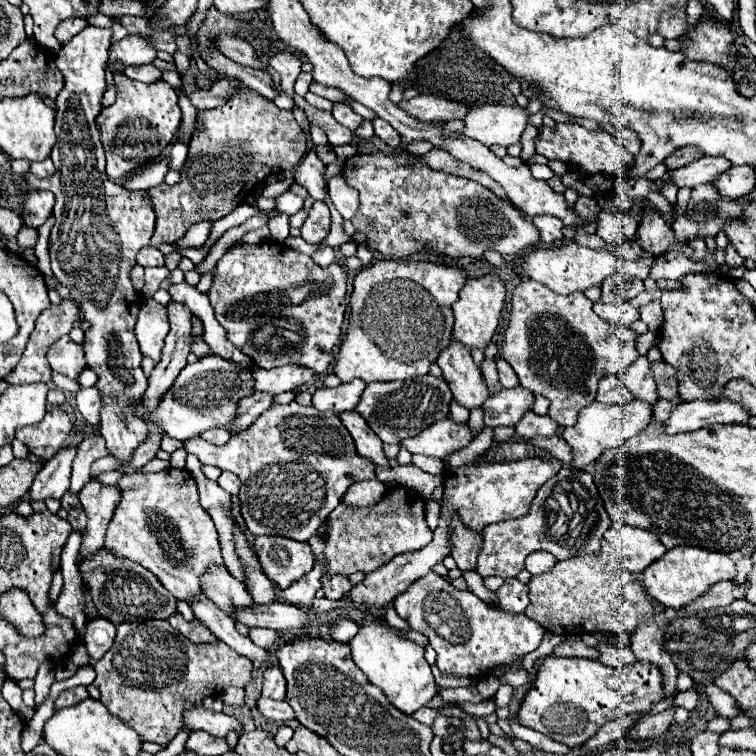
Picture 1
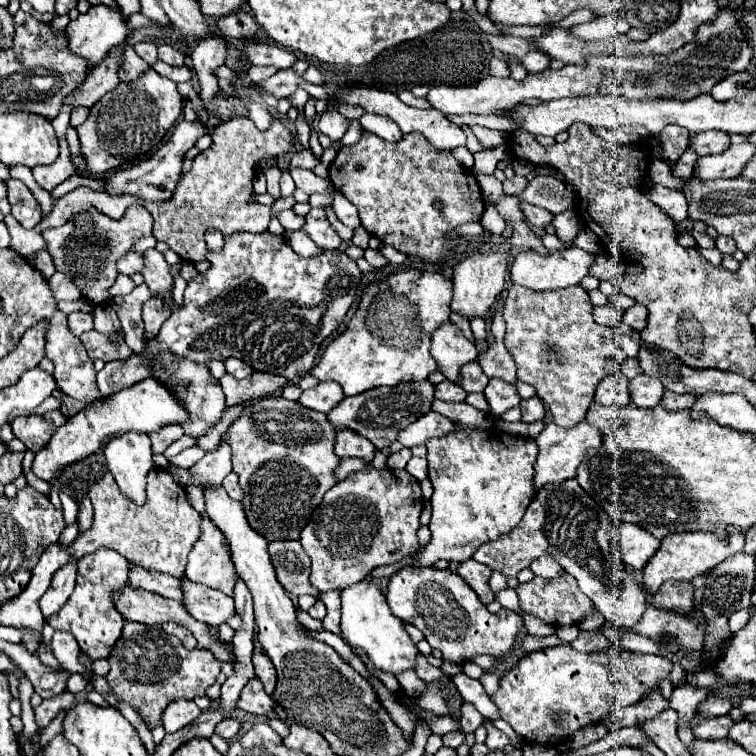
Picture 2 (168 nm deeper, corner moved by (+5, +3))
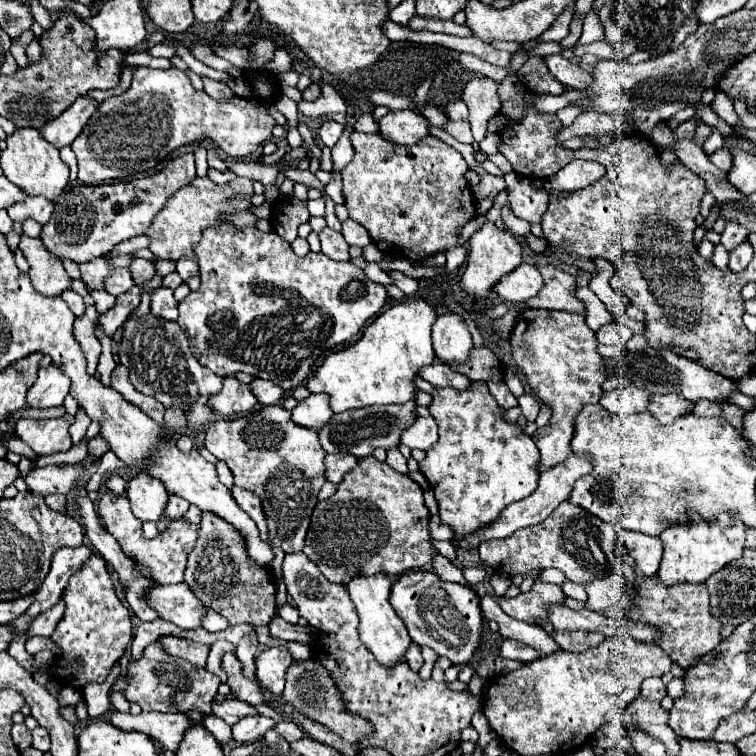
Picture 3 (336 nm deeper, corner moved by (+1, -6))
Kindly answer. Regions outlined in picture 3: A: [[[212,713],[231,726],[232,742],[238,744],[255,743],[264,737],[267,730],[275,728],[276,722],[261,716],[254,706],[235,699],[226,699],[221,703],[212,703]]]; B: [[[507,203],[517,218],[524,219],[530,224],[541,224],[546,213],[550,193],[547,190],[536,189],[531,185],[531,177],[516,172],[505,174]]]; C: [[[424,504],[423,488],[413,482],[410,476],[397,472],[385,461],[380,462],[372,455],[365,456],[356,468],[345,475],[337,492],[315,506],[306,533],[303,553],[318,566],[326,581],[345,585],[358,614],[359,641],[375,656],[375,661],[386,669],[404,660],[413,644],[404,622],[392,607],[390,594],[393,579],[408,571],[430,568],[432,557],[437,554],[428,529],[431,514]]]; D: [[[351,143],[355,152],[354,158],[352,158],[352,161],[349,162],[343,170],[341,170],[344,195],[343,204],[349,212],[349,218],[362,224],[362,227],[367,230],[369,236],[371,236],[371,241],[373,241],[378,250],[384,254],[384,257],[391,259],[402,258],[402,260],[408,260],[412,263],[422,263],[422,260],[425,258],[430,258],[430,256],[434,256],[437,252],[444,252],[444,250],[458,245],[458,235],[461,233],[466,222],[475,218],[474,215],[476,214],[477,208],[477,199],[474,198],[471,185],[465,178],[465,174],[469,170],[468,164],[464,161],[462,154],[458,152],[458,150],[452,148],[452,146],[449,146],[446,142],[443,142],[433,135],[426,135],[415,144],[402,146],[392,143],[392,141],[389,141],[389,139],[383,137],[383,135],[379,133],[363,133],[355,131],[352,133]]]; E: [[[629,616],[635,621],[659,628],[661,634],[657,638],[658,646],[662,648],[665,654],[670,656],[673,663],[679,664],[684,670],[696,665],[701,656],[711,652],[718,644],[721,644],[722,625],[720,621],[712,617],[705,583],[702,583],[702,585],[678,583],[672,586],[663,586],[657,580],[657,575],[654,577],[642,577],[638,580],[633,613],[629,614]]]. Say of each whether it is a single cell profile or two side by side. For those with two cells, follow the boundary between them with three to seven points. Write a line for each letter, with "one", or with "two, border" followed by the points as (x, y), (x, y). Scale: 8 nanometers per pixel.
A: two, border (258, 715), (241, 717), (231, 726)
B: one
C: two, border (392, 579), (385, 573), (375, 573), (373, 575), (354, 576), (345, 585)
D: one
E: one

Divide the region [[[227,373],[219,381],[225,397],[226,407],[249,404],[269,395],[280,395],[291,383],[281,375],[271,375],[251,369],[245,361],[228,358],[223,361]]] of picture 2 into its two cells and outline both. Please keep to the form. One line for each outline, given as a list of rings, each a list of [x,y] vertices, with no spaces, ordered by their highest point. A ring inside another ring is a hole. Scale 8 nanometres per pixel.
[[[236,358],[225,359],[223,363],[230,376],[234,376],[239,380],[249,378],[255,372],[254,369],[251,369],[250,365],[246,365],[245,361]]]
[[[255,370],[251,377],[236,379],[227,372],[220,379],[226,407],[230,405],[249,404],[269,395],[280,395],[287,384],[291,383],[281,375],[271,375]]]

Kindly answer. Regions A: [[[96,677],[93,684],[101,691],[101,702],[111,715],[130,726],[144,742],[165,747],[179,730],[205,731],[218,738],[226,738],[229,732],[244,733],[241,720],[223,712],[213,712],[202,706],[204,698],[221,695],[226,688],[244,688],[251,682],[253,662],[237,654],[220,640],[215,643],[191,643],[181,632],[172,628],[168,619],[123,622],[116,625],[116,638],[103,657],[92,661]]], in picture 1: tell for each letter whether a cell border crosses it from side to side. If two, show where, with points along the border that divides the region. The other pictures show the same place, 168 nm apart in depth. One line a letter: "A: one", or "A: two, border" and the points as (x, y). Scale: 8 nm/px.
A: two, border (201, 706), (189, 708), (183, 714), (182, 728)

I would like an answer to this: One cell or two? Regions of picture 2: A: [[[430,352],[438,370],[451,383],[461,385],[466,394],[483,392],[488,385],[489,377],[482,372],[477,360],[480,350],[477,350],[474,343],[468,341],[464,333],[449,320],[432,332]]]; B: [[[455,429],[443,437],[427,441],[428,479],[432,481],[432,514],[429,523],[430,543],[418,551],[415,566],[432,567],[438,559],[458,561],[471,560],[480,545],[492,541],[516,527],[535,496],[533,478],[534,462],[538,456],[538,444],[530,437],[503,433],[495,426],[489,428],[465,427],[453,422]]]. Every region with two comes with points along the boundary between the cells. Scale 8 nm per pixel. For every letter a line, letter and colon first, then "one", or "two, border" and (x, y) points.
A: two, border (476, 360), (466, 362), (460, 368), (460, 377), (456, 381), (457, 383)
B: one

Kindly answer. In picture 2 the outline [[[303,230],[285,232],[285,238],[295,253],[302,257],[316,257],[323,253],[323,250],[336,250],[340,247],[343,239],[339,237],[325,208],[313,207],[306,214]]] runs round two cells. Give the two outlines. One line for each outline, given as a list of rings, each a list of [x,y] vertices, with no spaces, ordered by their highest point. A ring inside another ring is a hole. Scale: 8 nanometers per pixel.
[[[313,207],[306,214],[305,220],[303,230],[306,231],[316,246],[325,251],[336,250],[340,247],[343,239],[339,237],[332,224],[330,224],[325,208]]]
[[[304,230],[285,232],[285,238],[294,252],[299,253],[302,257],[316,257],[323,253],[323,249],[316,246]]]

